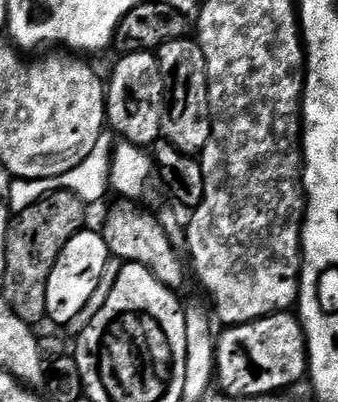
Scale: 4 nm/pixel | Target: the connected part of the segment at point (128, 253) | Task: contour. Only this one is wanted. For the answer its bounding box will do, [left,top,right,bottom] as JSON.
[102,200,190,291]

